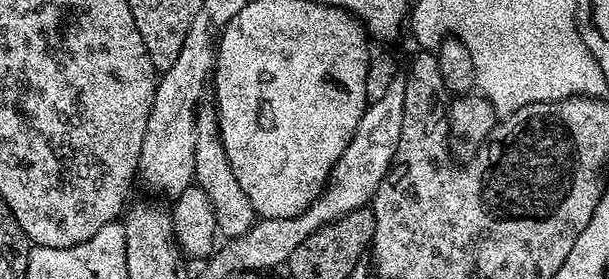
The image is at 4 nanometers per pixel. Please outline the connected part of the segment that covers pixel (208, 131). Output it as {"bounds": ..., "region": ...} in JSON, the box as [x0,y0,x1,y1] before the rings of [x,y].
{"bounds":[194,101,257,239],"region":[[[203,101],[195,108],[195,177],[194,182],[205,189],[205,197],[213,205],[213,217],[217,217],[218,234],[233,239],[254,226],[257,220],[249,197],[245,197],[245,189],[237,185],[237,177],[233,177],[233,169],[227,160],[225,145],[219,136],[219,112],[211,101]]]}

